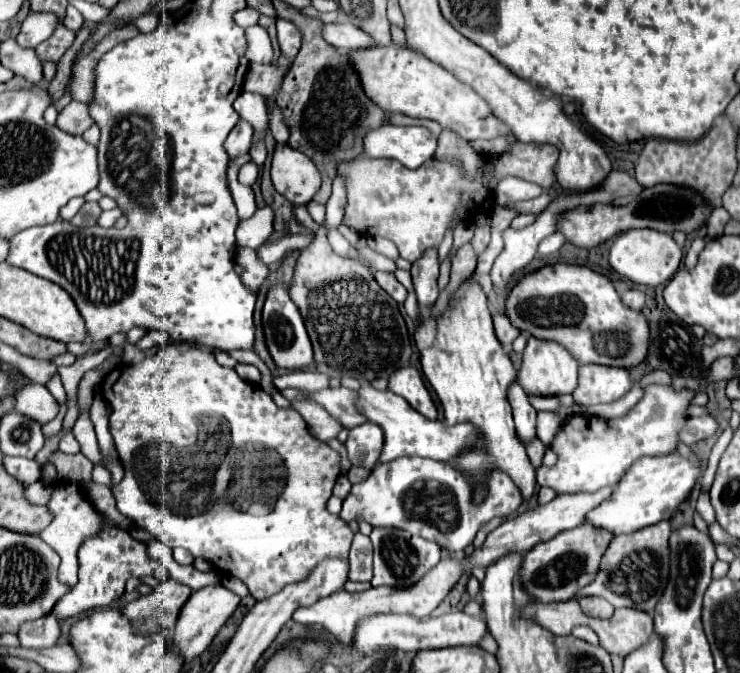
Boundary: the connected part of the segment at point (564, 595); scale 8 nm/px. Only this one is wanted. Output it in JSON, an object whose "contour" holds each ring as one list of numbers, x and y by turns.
{"contour":[[584,523,558,533,550,541,538,543,528,553,524,553,522,559,520,583,524,585,524,591,540,603,572,599,596,575,596,569,600,567,600,557,604,555,608,541,612,541,612,535,608,531]]}

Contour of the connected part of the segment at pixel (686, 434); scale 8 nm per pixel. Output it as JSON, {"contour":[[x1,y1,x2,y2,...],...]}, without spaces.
{"contour":[[704,415,704,417,692,417,686,423,686,429,680,433,680,441,686,445,694,445,698,441,710,439,716,431,718,431,718,421,712,415]]}

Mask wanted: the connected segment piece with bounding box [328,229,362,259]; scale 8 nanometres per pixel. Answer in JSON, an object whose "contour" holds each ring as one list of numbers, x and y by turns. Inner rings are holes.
{"contour":[[330,229,330,231,328,231,328,243,332,245,332,249,334,249,338,255,346,255,346,257,358,257,358,259,362,259,362,257,348,245,348,241,346,241,336,229]]}

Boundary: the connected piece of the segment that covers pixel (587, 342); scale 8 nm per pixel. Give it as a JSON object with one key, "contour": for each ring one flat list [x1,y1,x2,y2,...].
{"contour":[[556,263,556,265,546,265,542,269,526,273,524,277,516,281,512,291,506,295,504,315,510,319,510,323,516,329,524,333,534,335,536,339,560,343,582,365,600,363,600,365,626,369,626,367,638,365,638,361,644,361,646,351,648,351,648,325,644,317,640,317,638,311,628,309,620,301,612,281,606,275,600,275,588,267]]}

